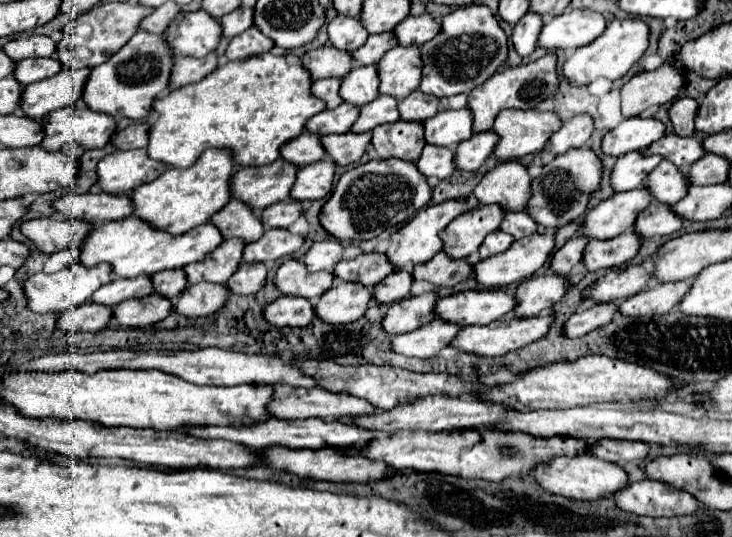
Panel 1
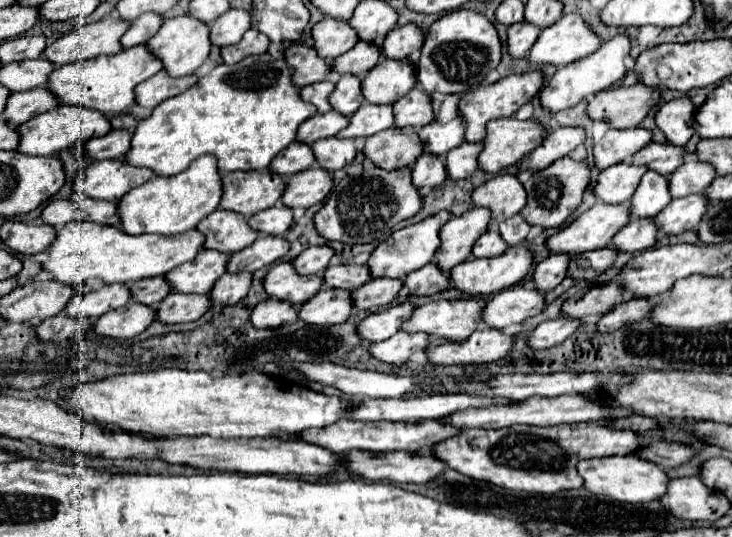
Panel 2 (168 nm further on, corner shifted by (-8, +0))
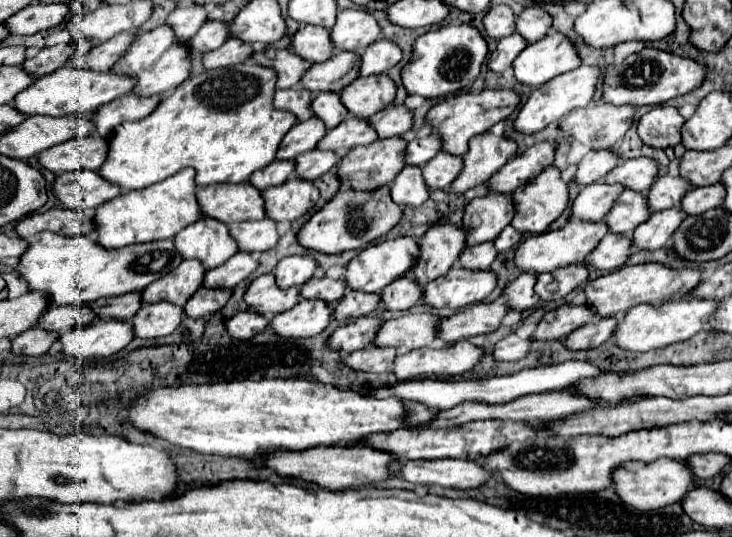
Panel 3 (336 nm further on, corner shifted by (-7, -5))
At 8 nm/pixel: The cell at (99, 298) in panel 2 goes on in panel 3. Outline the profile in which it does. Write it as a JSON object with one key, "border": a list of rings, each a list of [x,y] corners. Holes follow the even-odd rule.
{"border":[[[50,306],[38,326],[48,332],[66,332],[78,326],[86,326],[96,318],[88,306]]]}

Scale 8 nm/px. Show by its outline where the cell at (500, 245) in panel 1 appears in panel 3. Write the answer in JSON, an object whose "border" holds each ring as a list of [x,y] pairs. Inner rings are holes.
{"border":[[[482,242],[478,246],[466,246],[466,250],[462,250],[458,264],[462,268],[470,268],[470,270],[488,270],[490,264],[496,258],[496,248],[492,242]]]}

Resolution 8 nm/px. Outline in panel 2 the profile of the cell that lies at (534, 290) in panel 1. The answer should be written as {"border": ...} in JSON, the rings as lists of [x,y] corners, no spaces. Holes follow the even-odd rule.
{"border":[[[515,285],[511,289],[495,293],[495,297],[489,299],[483,311],[483,323],[487,327],[503,329],[539,315],[545,307],[545,293],[539,293],[539,289],[535,287],[527,289],[523,285]]]}

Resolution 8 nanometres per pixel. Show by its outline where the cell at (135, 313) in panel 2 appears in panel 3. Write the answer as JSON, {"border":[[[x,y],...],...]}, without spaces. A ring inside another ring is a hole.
{"border":[[[96,318],[92,324],[58,334],[62,352],[78,358],[80,362],[108,358],[120,352],[134,338],[128,322]]]}

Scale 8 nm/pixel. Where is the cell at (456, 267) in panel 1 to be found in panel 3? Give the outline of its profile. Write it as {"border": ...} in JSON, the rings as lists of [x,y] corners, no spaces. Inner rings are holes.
{"border":[[[406,274],[380,292],[380,300],[390,312],[404,312],[422,300],[422,288],[412,274]]]}

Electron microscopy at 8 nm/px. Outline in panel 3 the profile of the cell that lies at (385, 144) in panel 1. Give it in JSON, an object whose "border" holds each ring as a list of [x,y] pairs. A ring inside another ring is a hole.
{"border":[[[402,138],[376,140],[370,146],[358,146],[340,160],[338,180],[340,180],[340,184],[348,182],[352,190],[362,190],[362,192],[372,192],[380,186],[386,186],[404,168],[404,150],[406,150],[406,142]]]}

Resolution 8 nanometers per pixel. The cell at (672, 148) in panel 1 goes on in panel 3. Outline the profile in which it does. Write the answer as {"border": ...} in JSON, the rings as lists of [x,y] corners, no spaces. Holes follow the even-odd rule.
{"border":[[[632,158],[606,174],[608,184],[622,184],[634,192],[646,192],[658,178],[658,162],[652,158]]]}

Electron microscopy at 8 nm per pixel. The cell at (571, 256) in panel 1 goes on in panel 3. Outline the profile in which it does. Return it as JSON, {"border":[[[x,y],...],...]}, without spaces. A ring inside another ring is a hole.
{"border":[[[520,274],[516,280],[508,282],[502,290],[502,296],[508,300],[512,310],[530,310],[536,306],[536,292],[534,292],[536,276],[534,274]]]}

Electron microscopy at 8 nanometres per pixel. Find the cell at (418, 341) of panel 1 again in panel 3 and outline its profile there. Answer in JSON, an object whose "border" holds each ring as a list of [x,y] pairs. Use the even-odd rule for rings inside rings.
{"border":[[[366,346],[348,356],[342,356],[342,362],[356,372],[390,372],[394,354],[394,348]]]}

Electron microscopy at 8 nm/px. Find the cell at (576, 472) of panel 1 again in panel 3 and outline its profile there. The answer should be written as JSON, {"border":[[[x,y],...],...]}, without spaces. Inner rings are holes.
{"border":[[[656,460],[656,462],[626,462],[614,472],[614,486],[618,496],[628,504],[638,510],[656,510],[664,508],[670,504],[676,504],[684,498],[684,494],[692,488],[694,484],[694,474],[688,462],[678,462],[678,460]]]}

